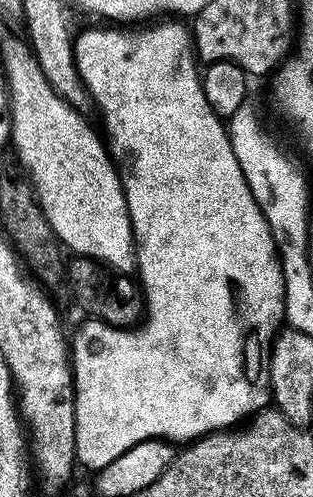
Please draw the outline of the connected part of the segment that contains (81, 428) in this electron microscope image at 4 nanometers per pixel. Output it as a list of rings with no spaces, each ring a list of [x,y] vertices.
[[[88,29],[76,41],[74,60],[91,104],[100,108],[106,148],[119,172],[120,182],[124,184],[124,198],[132,220],[132,239],[136,247],[135,272],[140,273],[138,281],[146,302],[146,316],[135,327],[119,329],[104,321],[84,319],[76,334],[70,337],[72,379],[76,382],[76,460],[91,471],[99,471],[106,467],[106,463],[118,459],[122,451],[130,451],[134,443],[153,439],[191,443],[207,437],[209,433],[233,428],[269,404],[272,384],[268,354],[272,352],[272,339],[282,325],[284,280],[280,256],[276,254],[276,240],[246,183],[246,175],[242,175],[242,167],[238,167],[238,159],[234,159],[234,147],[228,142],[225,122],[213,111],[210,103],[206,103],[206,95],[202,95],[197,62],[184,57],[183,39],[172,37],[167,41],[164,37],[151,37],[148,33],[131,37],[128,33],[111,33],[108,29]]]

